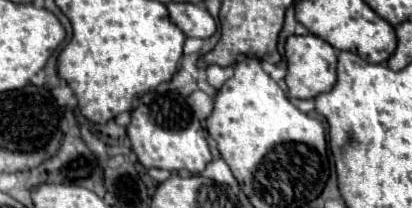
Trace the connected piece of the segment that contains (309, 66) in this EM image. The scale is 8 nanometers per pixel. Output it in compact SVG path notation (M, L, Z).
M290 36L286 40L286 60L288 60L288 76L286 86L290 90L290 98L316 98L318 94L330 92L336 84L336 50L322 38L308 36Z

